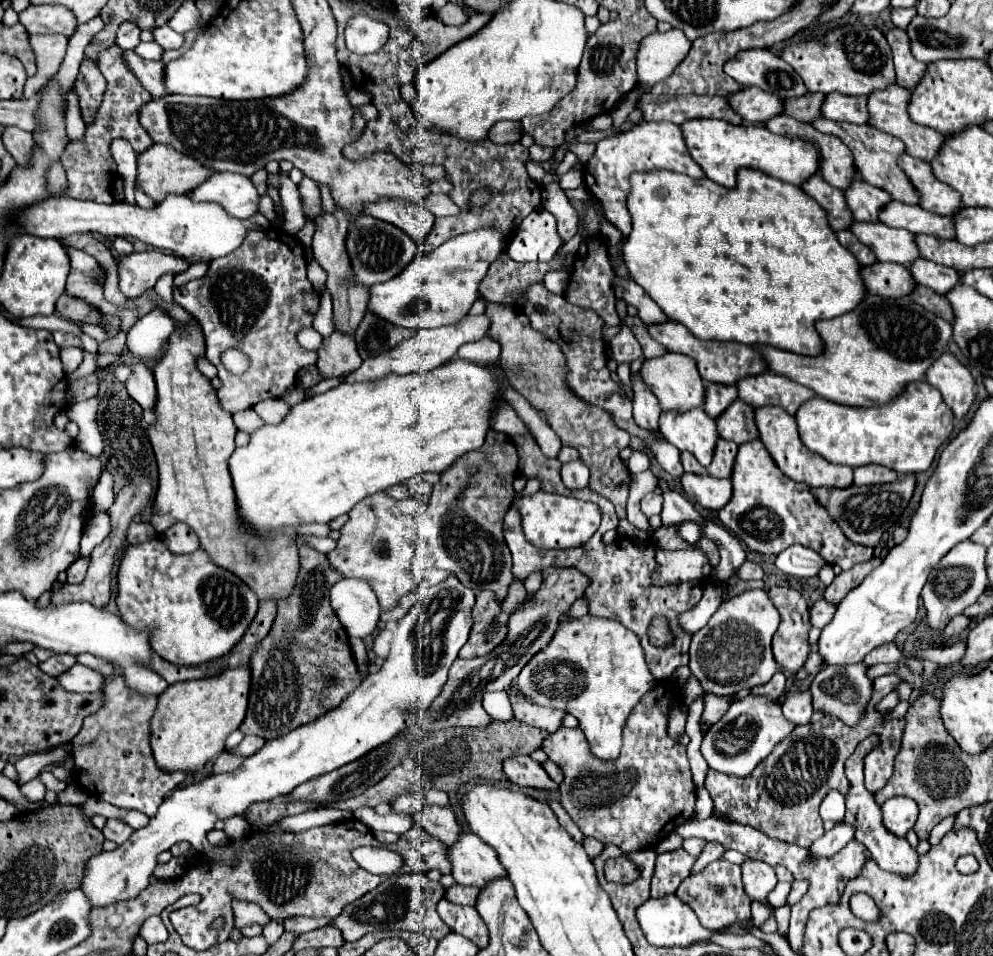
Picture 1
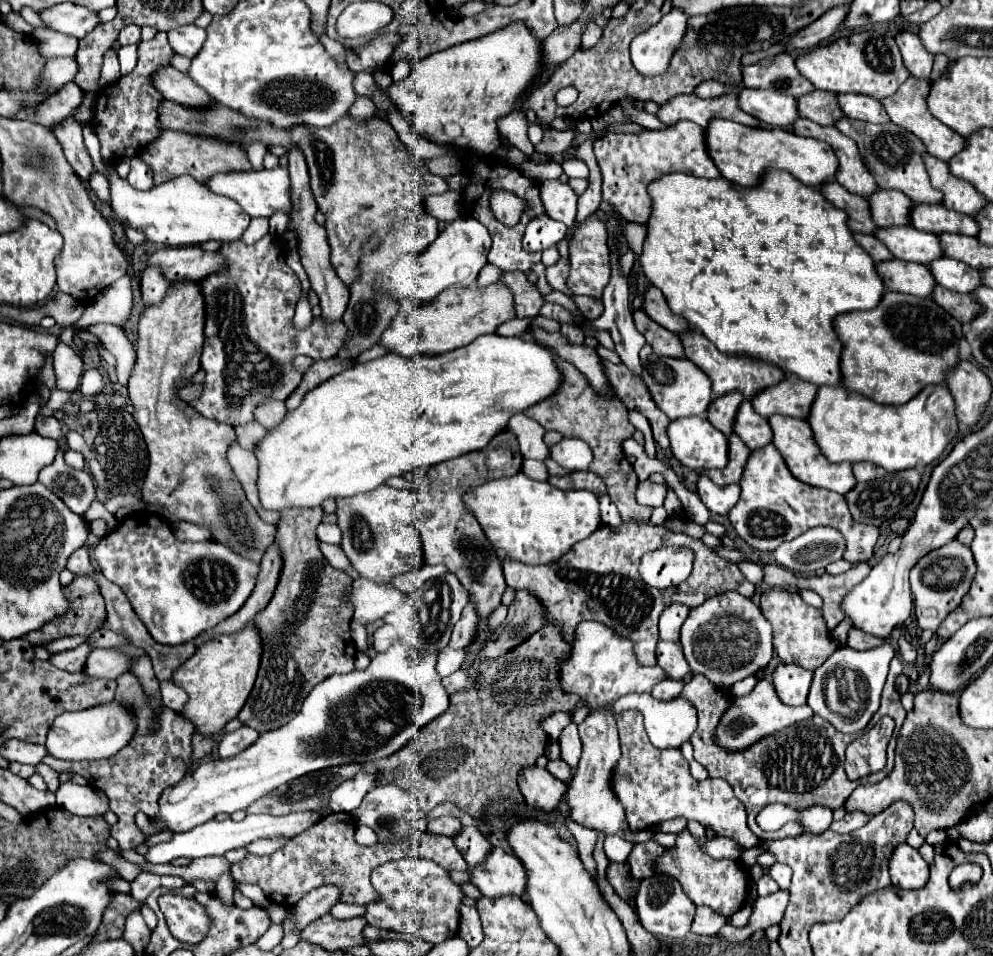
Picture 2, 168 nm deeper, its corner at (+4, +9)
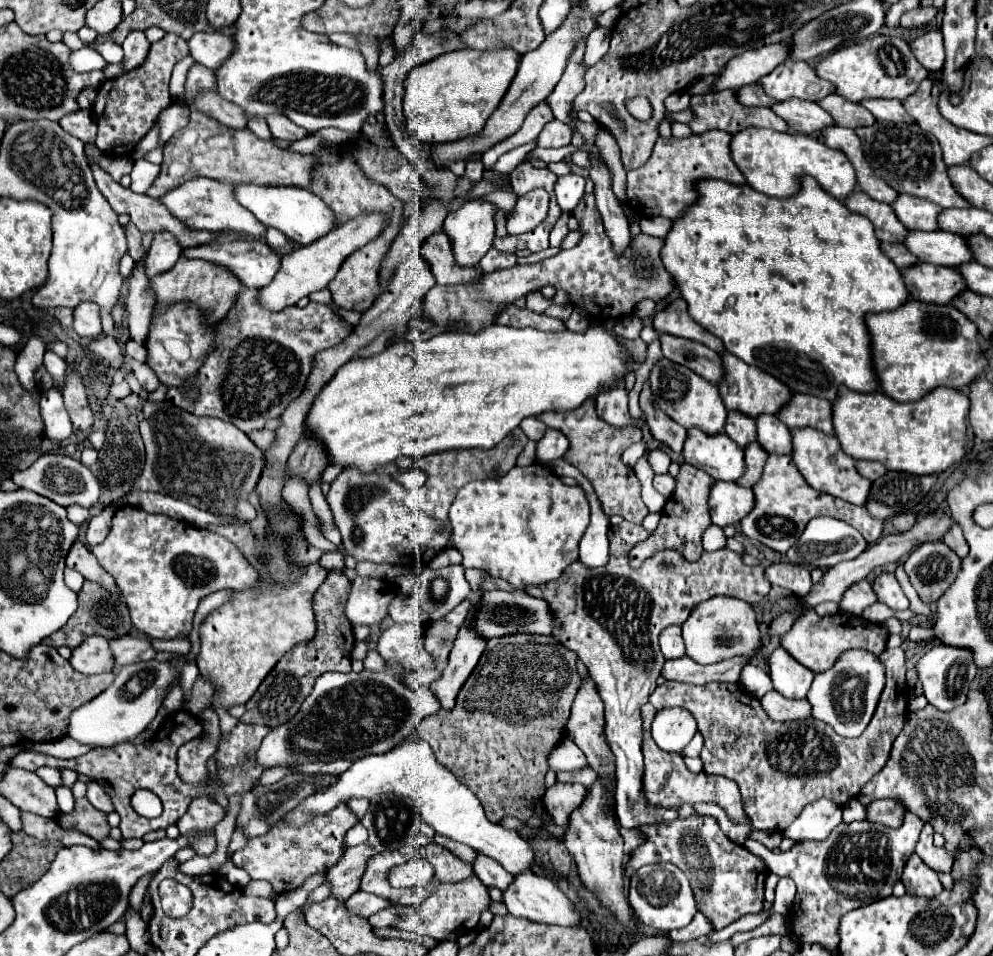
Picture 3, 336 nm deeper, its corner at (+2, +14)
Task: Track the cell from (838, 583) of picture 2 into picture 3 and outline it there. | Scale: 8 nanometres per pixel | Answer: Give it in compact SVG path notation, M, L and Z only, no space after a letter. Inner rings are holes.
M864 578L862 582L852 584L852 586L844 592L844 596L842 596L842 600L840 600L838 606L840 606L840 612L858 616L866 606L870 606L870 604L874 604L874 602L876 602L876 598L874 598L872 586L870 586L870 582Z

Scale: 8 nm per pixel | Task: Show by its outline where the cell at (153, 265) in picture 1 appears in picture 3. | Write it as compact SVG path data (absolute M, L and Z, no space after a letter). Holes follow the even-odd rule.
M226 240L226 242L216 242L216 244L206 244L206 246L194 246L194 248L184 248L182 250L184 258L202 258L206 262L212 262L216 266L222 266L230 270L244 286L254 286L262 288L272 282L274 274L278 272L280 266L280 256L276 256L266 244L254 242L254 240Z

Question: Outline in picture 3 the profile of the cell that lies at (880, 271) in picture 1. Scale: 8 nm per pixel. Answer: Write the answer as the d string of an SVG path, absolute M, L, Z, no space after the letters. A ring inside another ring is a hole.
M914 264L902 272L902 280L910 290L910 296L920 302L934 304L950 304L950 300L966 288L964 278L956 268L946 266L930 266L930 264Z

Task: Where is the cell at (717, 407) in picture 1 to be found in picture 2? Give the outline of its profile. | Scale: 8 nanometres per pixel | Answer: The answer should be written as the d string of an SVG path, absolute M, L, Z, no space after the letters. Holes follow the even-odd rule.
M730 393L730 395L722 395L718 399L712 401L712 407L708 409L708 421L718 429L722 431L726 437L730 437L734 431L732 431L732 425L734 425L734 417L736 417L736 411L740 407L744 399L740 397L740 393Z

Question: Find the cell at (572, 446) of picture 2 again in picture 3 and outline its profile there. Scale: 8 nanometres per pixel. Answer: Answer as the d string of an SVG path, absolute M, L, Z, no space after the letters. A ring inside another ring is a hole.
M548 428L544 438L536 446L536 458L546 460L546 462L562 458L568 452L568 446L570 446L570 442L562 432Z

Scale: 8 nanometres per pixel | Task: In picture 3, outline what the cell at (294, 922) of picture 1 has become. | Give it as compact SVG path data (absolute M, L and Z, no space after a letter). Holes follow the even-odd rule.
M358 890L356 894L352 894L344 904L346 904L346 908L348 908L350 914L364 916L364 918L368 918L368 916L376 914L378 910L390 906L386 900L382 900L378 896L372 896L372 894L366 894L362 890Z

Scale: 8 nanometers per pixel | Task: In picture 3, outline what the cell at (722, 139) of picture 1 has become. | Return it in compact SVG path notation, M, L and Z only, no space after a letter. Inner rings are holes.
M748 126L732 136L730 152L734 164L744 174L746 182L766 196L784 198L796 194L800 174L816 178L818 184L838 200L844 200L856 188L856 172L848 162L846 154L842 150L828 148L818 138L808 134L774 132L768 128Z

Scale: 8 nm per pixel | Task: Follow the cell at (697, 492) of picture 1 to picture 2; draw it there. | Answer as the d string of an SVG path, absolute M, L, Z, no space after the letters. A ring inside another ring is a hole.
M700 475L698 485L696 485L696 493L700 497L700 501L708 507L708 511L712 511L714 515L722 515L726 517L728 511L736 505L736 501L740 499L740 485L728 485L728 487L718 487L716 483L712 483L706 475Z

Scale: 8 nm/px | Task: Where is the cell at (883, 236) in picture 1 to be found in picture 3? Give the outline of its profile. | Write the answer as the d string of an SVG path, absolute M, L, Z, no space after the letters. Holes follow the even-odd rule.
M910 230L904 238L904 246L920 260L936 266L960 266L972 260L966 240L958 234L944 230Z

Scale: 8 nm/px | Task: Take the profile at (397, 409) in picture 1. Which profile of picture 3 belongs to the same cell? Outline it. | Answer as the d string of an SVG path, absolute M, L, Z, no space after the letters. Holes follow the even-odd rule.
M488 326L480 334L468 334L468 332L444 332L436 334L430 340L424 342L400 342L392 344L386 350L382 350L376 356L368 358L354 358L346 362L334 378L320 390L320 394L314 398L308 414L306 414L306 430L310 436L322 444L328 462L332 466L342 466L342 468L358 468L364 474L374 472L380 466L396 462L400 456L410 456L410 458L424 458L436 452L446 452L446 450L462 450L462 448L494 448L508 432L520 426L520 422L528 416L538 416L542 412L566 412L578 408L586 398L596 396L604 386L612 386L618 376L626 374L626 362L630 360L630 354L626 348L622 348L616 340L614 334L608 334L602 326L588 328L584 334L576 334L570 330L564 332L550 332L544 334L536 328L510 328L510 326Z

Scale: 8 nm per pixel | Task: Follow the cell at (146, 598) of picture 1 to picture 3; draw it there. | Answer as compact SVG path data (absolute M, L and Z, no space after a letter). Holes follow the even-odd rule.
M122 506L116 510L110 534L102 544L92 548L92 554L102 564L102 568L114 576L128 604L132 624L150 638L172 640L178 634L188 634L192 630L198 602L204 596L218 590L248 590L258 582L258 570L224 536L164 514L150 514L138 506Z

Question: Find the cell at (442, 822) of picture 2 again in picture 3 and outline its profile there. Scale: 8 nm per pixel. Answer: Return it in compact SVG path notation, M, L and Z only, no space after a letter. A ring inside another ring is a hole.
M436 834L436 836L434 836L434 842L440 844L440 846L446 846L446 848L452 850L458 858L462 858L462 860L466 860L466 862L470 862L470 864L472 864L472 860L474 860L474 856L476 856L476 852L474 852L470 846L466 846L466 844L462 844L462 842L454 842L454 840L446 838L446 836Z

